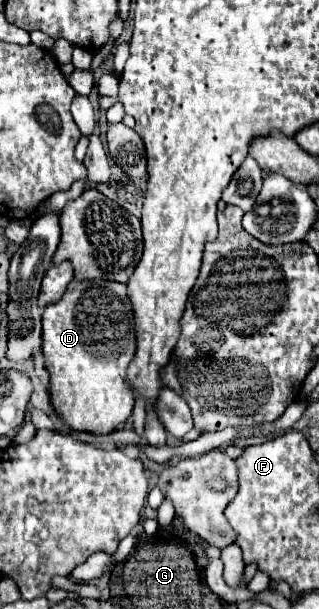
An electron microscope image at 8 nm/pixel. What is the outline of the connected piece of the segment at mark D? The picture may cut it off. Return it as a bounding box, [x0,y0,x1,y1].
[43,282,135,434]

